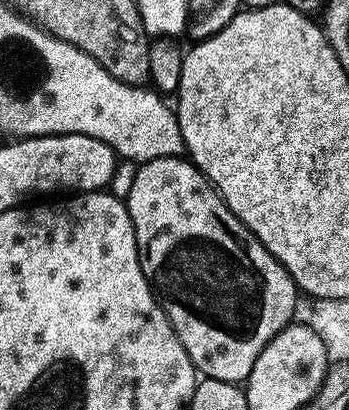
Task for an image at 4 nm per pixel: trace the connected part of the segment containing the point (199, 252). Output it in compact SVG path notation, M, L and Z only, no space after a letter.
M165 156L164 158L156 158L155 160L139 163L132 178L132 190L128 190L124 203L130 215L134 233L136 234L140 266L144 270L147 282L150 283L151 290L158 297L158 304L166 312L170 325L173 326L174 332L180 338L180 342L184 346L188 358L194 363L195 369L203 377L211 380L223 380L233 384L249 380L252 366L256 362L256 358L264 350L266 343L281 328L285 328L294 319L294 307L300 297L300 289L288 274L288 270L251 234L244 226L244 222L240 222L240 218L236 218L236 214L232 214L232 210L222 200L222 197L219 196L214 185L207 180L204 173L189 159Z

